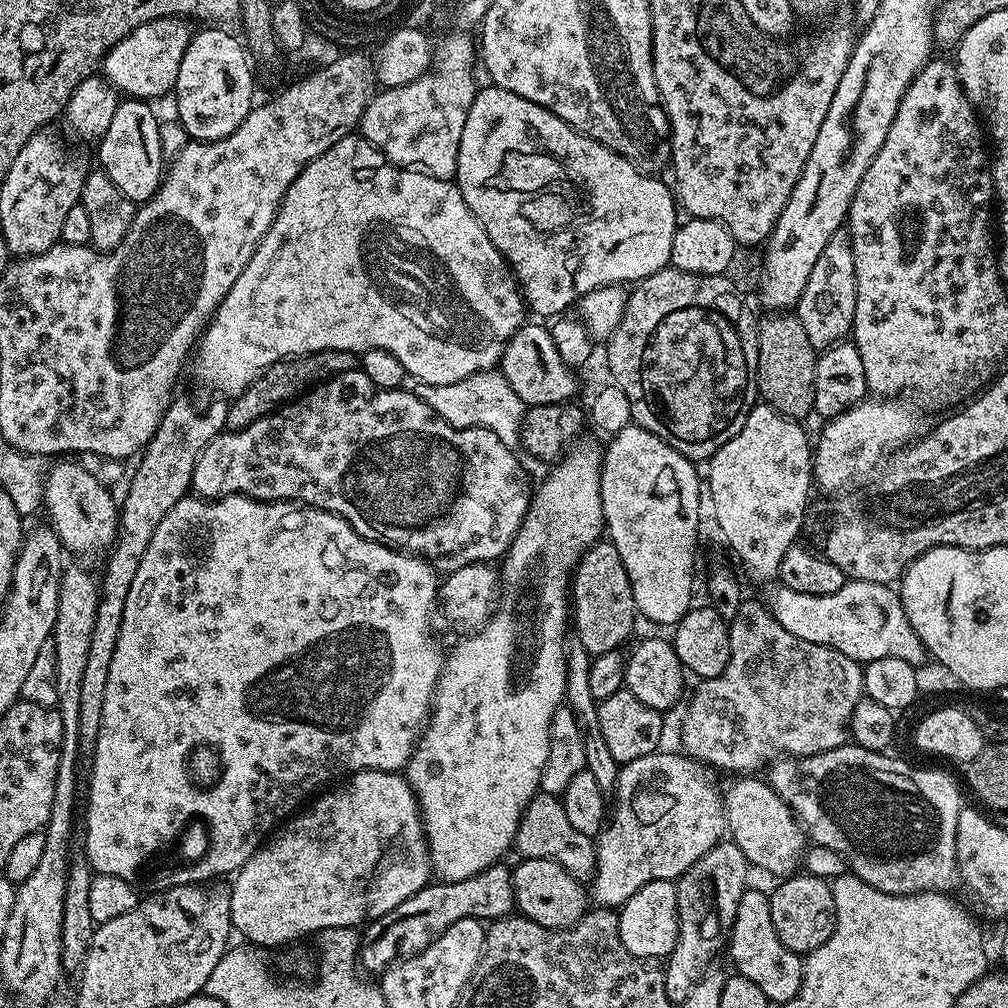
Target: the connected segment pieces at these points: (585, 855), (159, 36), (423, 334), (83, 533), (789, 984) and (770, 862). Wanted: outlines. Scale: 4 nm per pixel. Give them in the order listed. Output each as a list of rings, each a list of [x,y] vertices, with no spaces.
[[[538,792],[527,804],[520,817],[514,848],[523,859],[545,858],[547,861],[558,862],[572,877],[581,882],[589,881],[596,870],[595,841],[586,834],[579,833],[567,821],[563,801],[557,796]]]
[[[167,16],[140,24],[134,31],[128,32],[113,48],[107,49],[102,57],[102,76],[117,93],[133,100],[147,100],[156,102],[159,96],[173,91],[178,78],[178,66],[182,66],[182,54],[186,54],[186,46],[192,40],[193,29],[188,29],[189,21],[179,16]]]
[[[343,143],[330,146],[326,154],[314,158],[300,171],[298,178],[286,190],[284,200],[280,204],[278,214],[270,226],[270,230],[262,238],[260,245],[254,250],[246,270],[238,274],[238,282],[226,294],[226,298],[216,309],[210,323],[199,339],[195,354],[199,378],[206,384],[212,384],[221,397],[235,398],[245,392],[249,384],[253,384],[265,368],[276,364],[279,360],[287,360],[297,356],[307,356],[309,352],[321,352],[324,348],[346,350],[363,354],[371,348],[390,351],[404,367],[411,379],[430,382],[434,386],[446,386],[450,382],[462,382],[462,378],[470,378],[470,374],[487,372],[495,369],[509,338],[525,323],[526,305],[516,283],[515,276],[508,266],[508,261],[490,242],[490,234],[474,218],[470,206],[462,198],[459,188],[452,180],[439,180],[423,170],[385,166],[375,170],[357,172],[354,166],[344,165],[348,149]]]
[[[64,458],[49,467],[44,483],[42,508],[44,512],[48,511],[48,516],[52,519],[49,520],[50,526],[69,553],[103,553],[116,543],[118,504],[117,501],[112,501],[111,494],[107,487],[84,470],[75,459]]]
[[[755,886],[744,889],[738,898],[738,910],[734,914],[732,930],[726,940],[726,952],[732,955],[732,964],[739,975],[750,978],[773,1005],[783,1006],[798,994],[802,986],[804,961],[801,953],[782,946],[782,938],[774,930],[774,918],[770,918],[770,896],[759,892]]]
[[[740,774],[728,785],[723,785],[722,799],[724,801],[724,822],[727,835],[733,844],[746,854],[749,865],[753,869],[761,868],[764,872],[769,872],[775,878],[787,878],[801,867],[802,857],[806,851],[806,833],[800,826],[796,815],[788,809],[788,804],[779,794],[770,787],[763,779],[757,778],[752,774]]]

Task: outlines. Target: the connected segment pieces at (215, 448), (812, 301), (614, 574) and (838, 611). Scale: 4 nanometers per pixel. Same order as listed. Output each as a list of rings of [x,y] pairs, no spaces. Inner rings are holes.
[[[362,370],[343,372],[317,384],[315,388],[304,393],[303,396],[279,407],[268,416],[258,418],[258,422],[250,422],[242,430],[233,432],[225,430],[215,436],[212,441],[198,454],[198,462],[194,462],[191,491],[206,500],[221,500],[224,496],[250,496],[253,500],[286,500],[298,504],[309,504],[312,508],[321,508],[343,518],[358,534],[367,540],[376,540],[386,544],[389,548],[403,550],[411,555],[419,556],[428,561],[437,573],[447,574],[458,570],[462,566],[471,564],[486,564],[496,562],[512,545],[512,539],[520,529],[520,523],[528,512],[530,499],[530,484],[524,481],[520,473],[520,460],[517,453],[485,428],[455,428],[436,415],[422,398],[410,394],[403,387],[382,389],[367,377]]]
[[[841,230],[834,234],[834,238],[830,238],[830,242],[826,242],[826,250],[822,250],[818,262],[814,262],[814,270],[810,270],[810,278],[806,278],[806,290],[802,290],[794,314],[806,329],[810,346],[823,350],[843,341],[851,333],[855,309],[854,250],[850,234]]]
[[[597,542],[584,553],[576,566],[570,581],[570,620],[574,625],[574,636],[590,657],[601,656],[607,652],[615,652],[620,643],[632,632],[638,621],[634,594],[630,586],[630,578],[626,574],[626,566],[622,566],[622,557],[610,542]]]
[[[848,580],[841,588],[834,590],[834,594],[802,594],[776,586],[769,594],[768,600],[766,599],[766,607],[783,628],[794,634],[794,638],[802,638],[802,642],[814,642],[838,650],[838,654],[846,654],[846,658],[859,660],[861,665],[878,658],[902,658],[902,662],[910,662],[913,666],[920,666],[920,663],[926,660],[924,644],[918,634],[914,634],[914,628],[910,626],[904,614],[899,591],[886,584]]]

